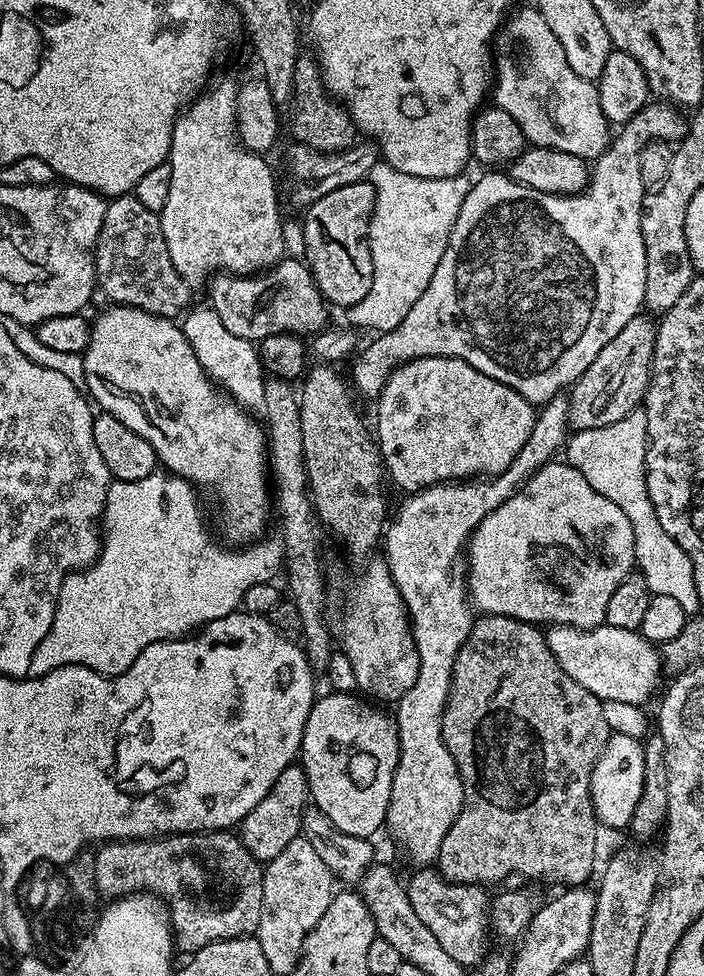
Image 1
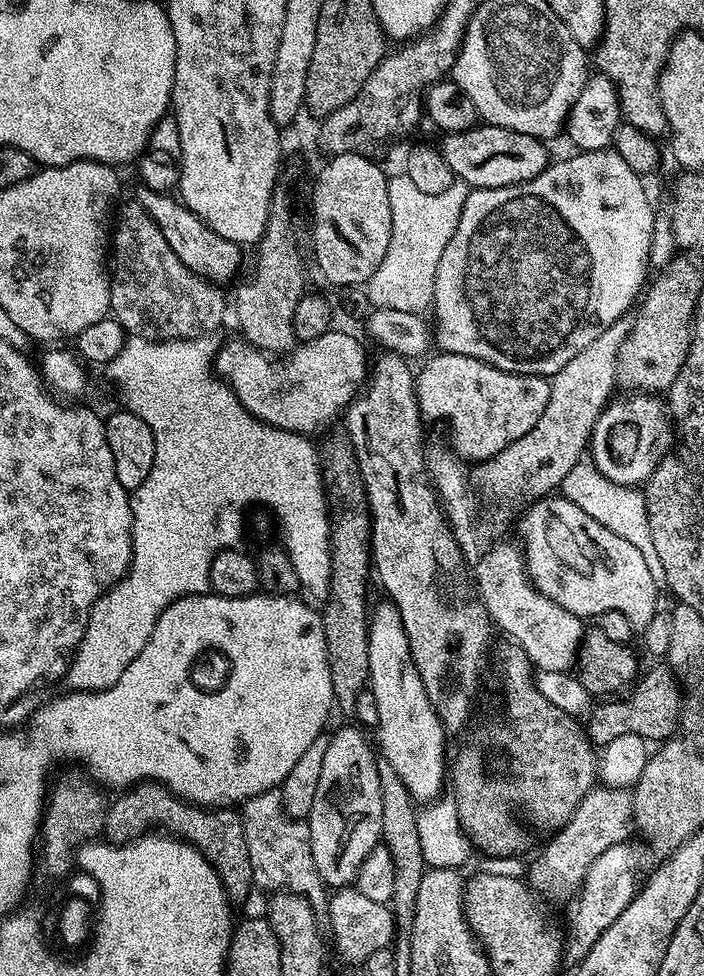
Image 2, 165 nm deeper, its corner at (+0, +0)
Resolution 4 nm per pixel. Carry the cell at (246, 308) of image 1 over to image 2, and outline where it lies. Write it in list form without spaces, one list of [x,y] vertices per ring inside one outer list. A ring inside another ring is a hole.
[[[141,191],[138,202],[154,218],[158,230],[162,230],[162,238],[170,242],[170,250],[178,254],[178,262],[186,266],[194,274],[204,280],[210,280],[217,286],[224,286],[227,280],[237,279],[236,271],[240,268],[244,256],[241,245],[230,242],[230,238],[222,238],[222,234],[214,234],[198,214],[194,214],[175,195],[166,192]]]

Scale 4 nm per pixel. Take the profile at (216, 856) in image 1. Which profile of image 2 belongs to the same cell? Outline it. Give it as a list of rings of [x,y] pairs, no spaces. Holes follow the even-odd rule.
[[[155,782],[133,784],[132,787],[123,789],[117,796],[120,797],[116,801],[113,799],[106,810],[106,822],[102,836],[107,843],[129,844],[132,840],[137,840],[140,836],[145,835],[149,830],[155,829],[152,828],[155,824],[161,824],[164,827],[161,829],[167,835],[177,840],[185,840],[187,844],[193,844],[206,858],[206,862],[210,862],[214,866],[214,870],[220,875],[220,881],[224,883],[224,888],[228,892],[229,901],[244,900],[251,892],[254,892],[250,854],[246,850],[246,834],[239,811],[232,808],[202,808],[199,804],[189,804],[181,796],[174,795],[163,784]]]

